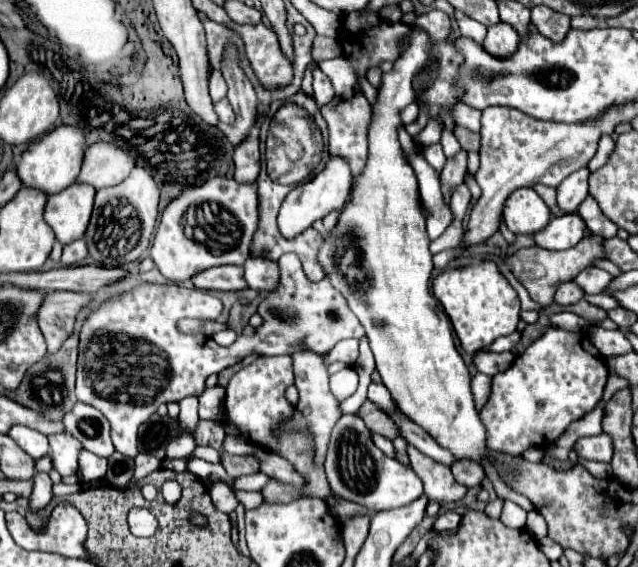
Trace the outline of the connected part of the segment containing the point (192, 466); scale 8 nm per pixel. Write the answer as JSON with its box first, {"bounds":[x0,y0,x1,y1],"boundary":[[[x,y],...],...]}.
{"bounds":[188,458,234,484],"boundary":[[[190,458],[190,462],[188,462],[188,472],[192,472],[194,476],[198,476],[198,478],[204,478],[206,474],[212,474],[212,472],[216,472],[216,474],[220,474],[220,476],[224,476],[224,480],[228,482],[228,484],[232,484],[232,480],[234,478],[230,478],[226,472],[224,472],[224,468],[222,466],[214,466],[214,464],[210,464],[210,462],[206,462],[206,460],[202,460],[202,458]]]}

